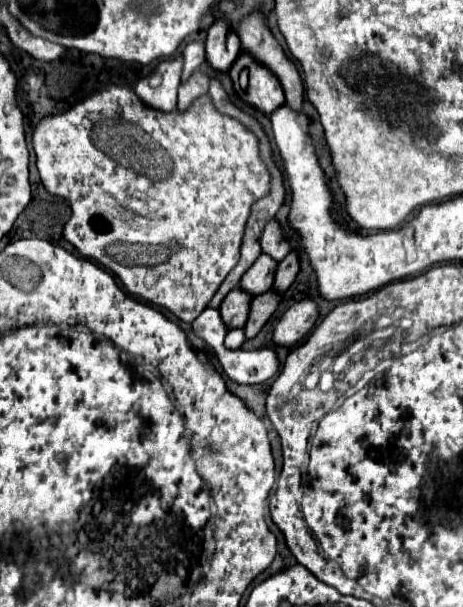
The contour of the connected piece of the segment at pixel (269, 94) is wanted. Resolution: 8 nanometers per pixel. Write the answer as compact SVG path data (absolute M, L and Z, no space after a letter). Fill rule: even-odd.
M250 53L238 55L238 59L230 67L230 77L234 81L236 93L246 103L250 103L252 107L256 107L268 115L284 103L284 89L280 87L276 75L268 67L262 67L262 63L258 63ZM244 67L250 69L250 83L248 83L246 91L242 91L238 85L238 75Z

